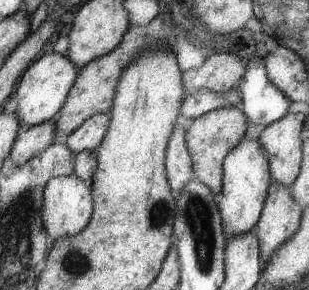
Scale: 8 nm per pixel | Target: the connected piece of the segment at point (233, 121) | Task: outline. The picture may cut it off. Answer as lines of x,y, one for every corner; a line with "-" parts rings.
224,107
201,117
195,118
186,129
185,143
192,159
192,168
195,177
215,193
215,197
222,191
222,181
225,178
225,159
235,147
245,139
247,133
247,116
237,108

